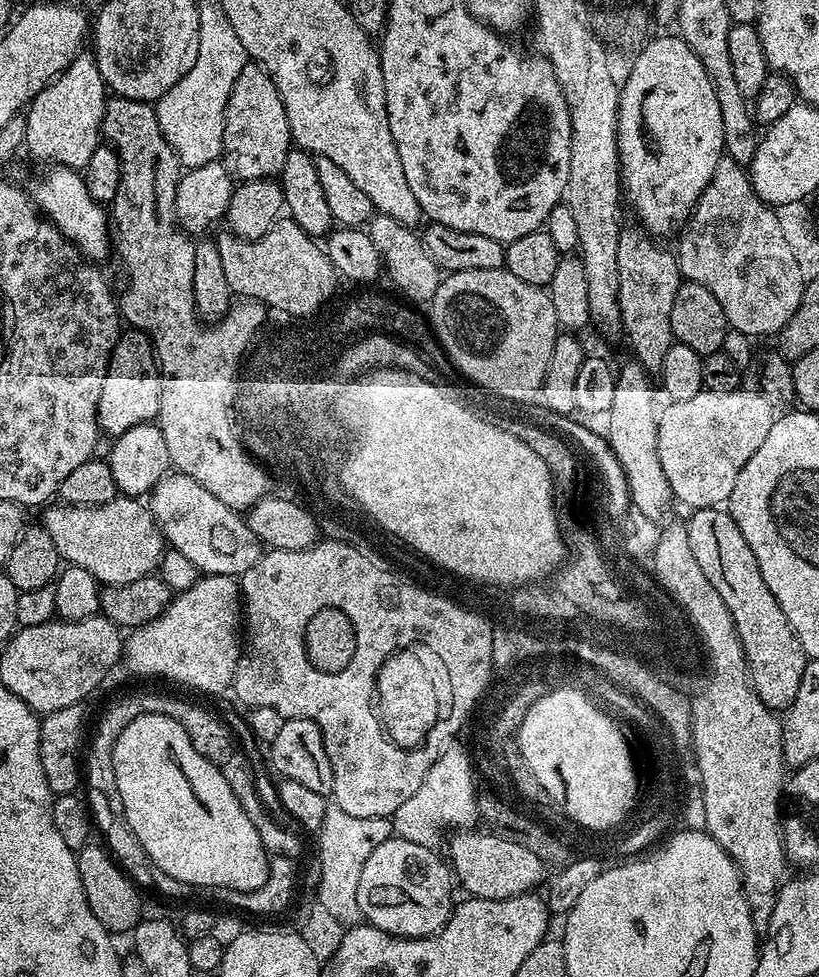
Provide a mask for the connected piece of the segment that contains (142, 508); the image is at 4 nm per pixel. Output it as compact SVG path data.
M117 494L112 500L98 505L56 502L45 507L43 512L42 527L50 534L54 546L58 546L61 561L65 565L73 564L82 566L82 570L90 570L90 574L94 574L101 586L134 582L138 578L155 573L160 567L160 558L166 551L164 535L156 525L156 519L152 517L147 503L139 499Z

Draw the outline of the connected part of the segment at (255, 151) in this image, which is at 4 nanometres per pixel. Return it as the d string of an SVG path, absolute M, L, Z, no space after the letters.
M255 62L242 66L242 74L234 82L234 90L224 107L223 163L237 181L266 180L279 177L286 154L293 147L292 131L286 118L278 86L266 69Z

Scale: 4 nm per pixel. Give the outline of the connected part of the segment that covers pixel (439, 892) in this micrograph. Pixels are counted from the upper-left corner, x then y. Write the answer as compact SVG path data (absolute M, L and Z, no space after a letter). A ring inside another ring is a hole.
M395 834L389 836L386 842L374 846L370 858L366 858L366 866L362 866L362 878L358 878L358 906L361 917L378 930L386 930L386 934L400 936L403 940L434 936L441 932L452 917L454 876L449 865L443 859L440 861L436 854L433 849L418 842L406 842Z

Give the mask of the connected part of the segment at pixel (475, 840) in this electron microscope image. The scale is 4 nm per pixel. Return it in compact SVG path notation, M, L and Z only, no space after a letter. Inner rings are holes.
M458 833L451 837L448 856L455 879L465 888L469 897L477 900L505 900L532 892L535 884L544 876L545 861L530 854L518 842L505 839L489 839L484 836L464 836Z

